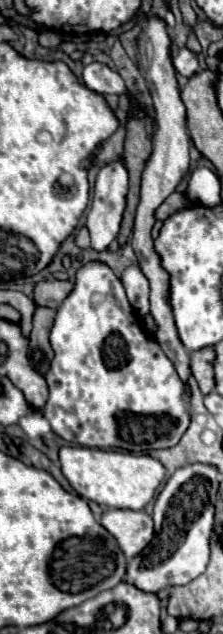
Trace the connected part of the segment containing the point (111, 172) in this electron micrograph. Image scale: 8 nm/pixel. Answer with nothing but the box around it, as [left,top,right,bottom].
[85,163,127,251]

